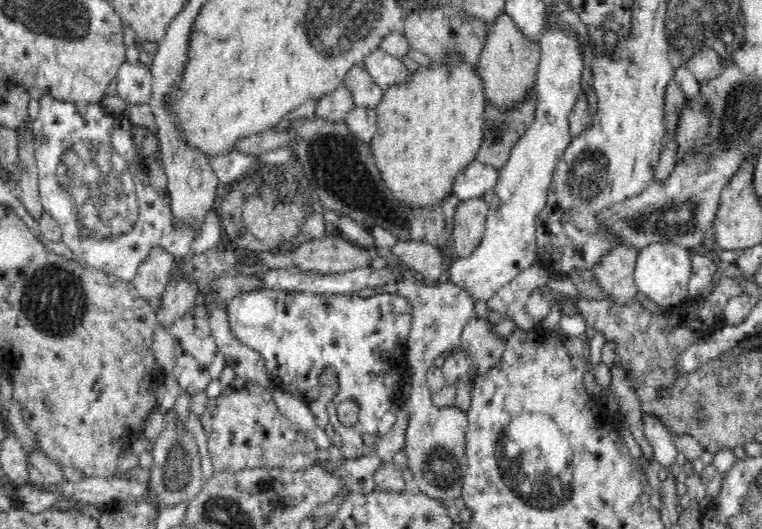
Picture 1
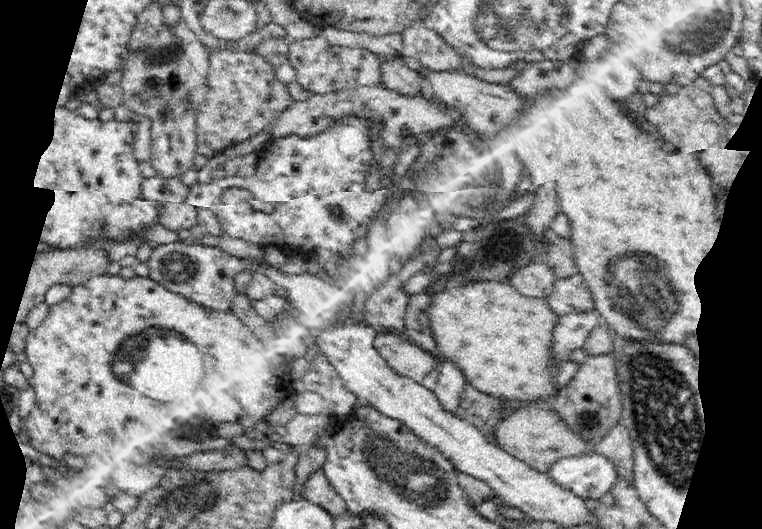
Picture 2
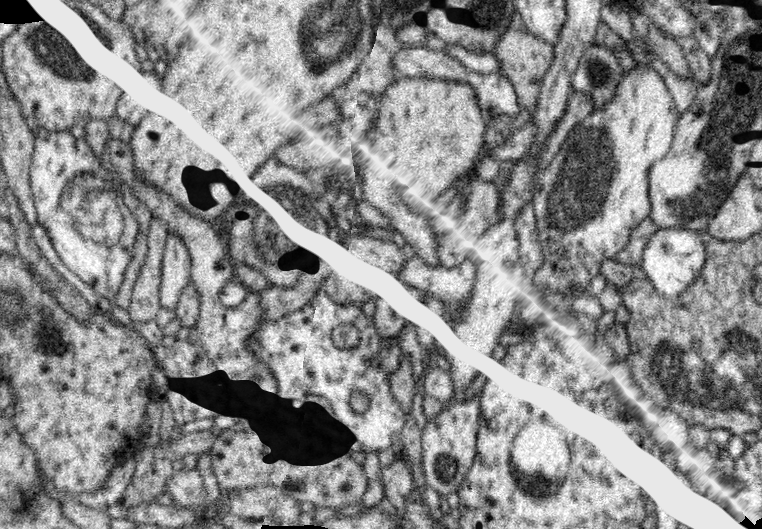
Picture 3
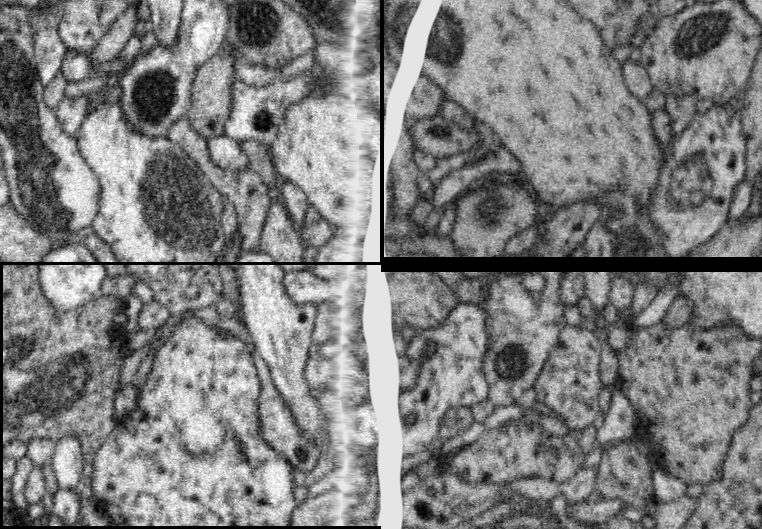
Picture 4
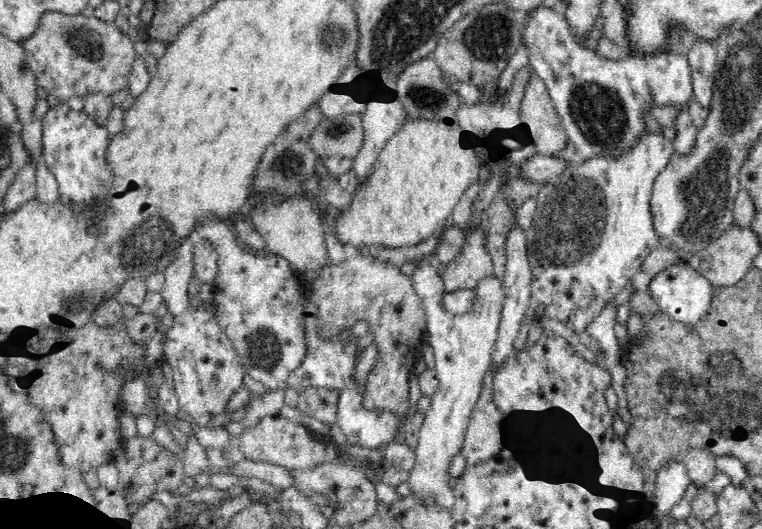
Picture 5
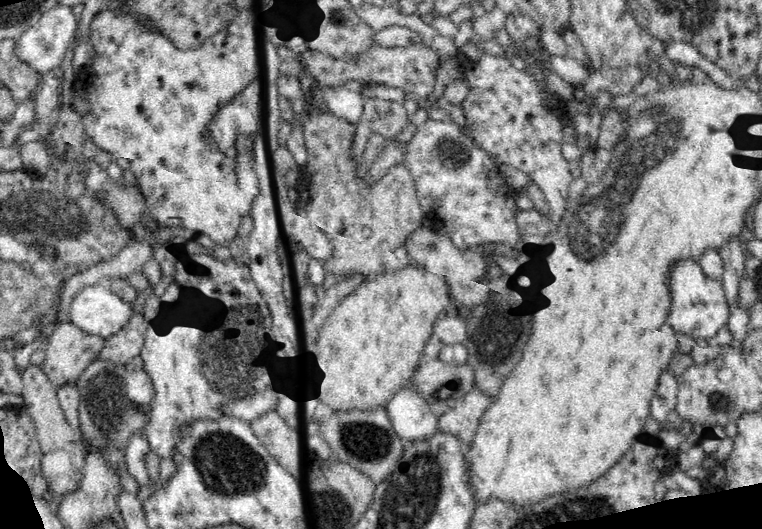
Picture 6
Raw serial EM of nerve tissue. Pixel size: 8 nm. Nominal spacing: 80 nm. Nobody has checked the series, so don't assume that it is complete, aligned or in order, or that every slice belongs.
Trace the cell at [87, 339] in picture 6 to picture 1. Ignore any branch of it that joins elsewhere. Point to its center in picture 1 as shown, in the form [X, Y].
[741, 224]

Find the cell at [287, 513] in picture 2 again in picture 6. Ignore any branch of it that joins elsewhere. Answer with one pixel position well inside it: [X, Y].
[95, 310]

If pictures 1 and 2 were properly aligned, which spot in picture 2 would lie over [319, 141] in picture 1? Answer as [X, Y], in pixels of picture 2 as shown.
[534, 237]

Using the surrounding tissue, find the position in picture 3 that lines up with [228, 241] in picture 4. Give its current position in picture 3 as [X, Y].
[526, 227]

